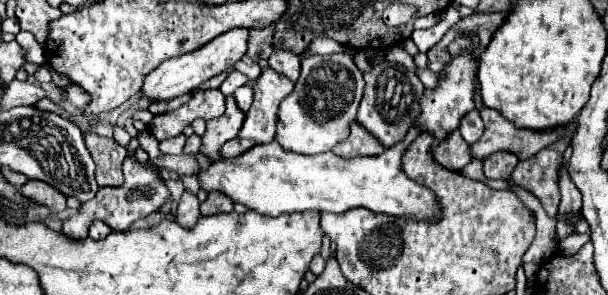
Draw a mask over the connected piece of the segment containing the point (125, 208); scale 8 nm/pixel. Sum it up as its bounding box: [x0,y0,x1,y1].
[62,159,170,241]

